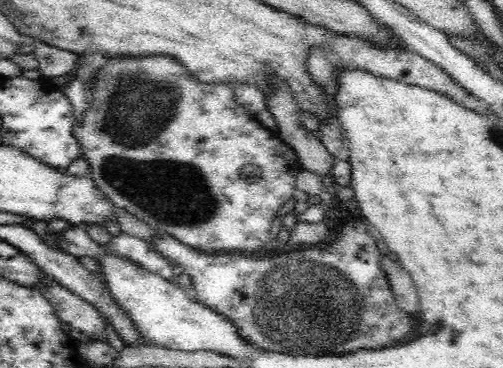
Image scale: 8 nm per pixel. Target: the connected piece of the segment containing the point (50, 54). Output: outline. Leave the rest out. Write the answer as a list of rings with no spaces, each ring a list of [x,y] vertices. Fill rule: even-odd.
[[[35,39],[32,54],[37,58],[41,77],[57,77],[71,71],[79,60],[77,53],[53,47]]]

